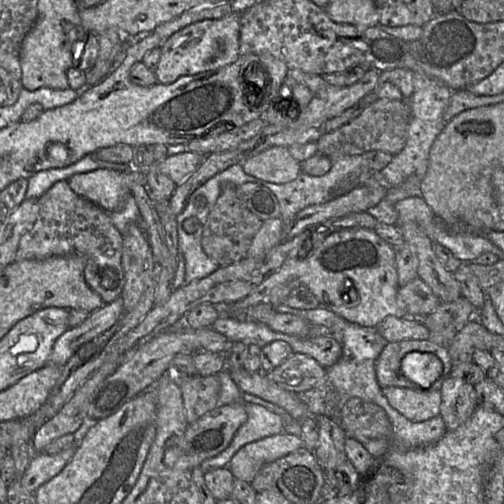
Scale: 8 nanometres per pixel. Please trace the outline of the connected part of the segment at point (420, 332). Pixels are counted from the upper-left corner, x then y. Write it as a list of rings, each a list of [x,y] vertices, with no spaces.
[[[389,317],[381,322],[376,330],[388,341],[429,340],[429,330],[426,326],[413,318]]]

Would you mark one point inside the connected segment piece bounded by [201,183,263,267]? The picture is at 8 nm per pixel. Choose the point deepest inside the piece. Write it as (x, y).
(230, 228)

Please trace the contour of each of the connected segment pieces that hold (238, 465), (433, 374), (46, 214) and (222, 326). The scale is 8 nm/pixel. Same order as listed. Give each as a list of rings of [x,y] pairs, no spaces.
[[[282,432],[243,446],[233,455],[228,467],[234,478],[251,483],[265,464],[280,459],[301,447],[304,447],[301,438]]]
[[[414,351],[401,360],[401,371],[408,380],[427,390],[442,375],[443,363],[433,353]]]
[[[68,181],[56,182],[37,202],[38,216],[32,228],[21,237],[15,261],[81,255],[86,260],[84,279],[87,285],[105,304],[117,299],[124,287],[123,235],[113,225],[108,213],[77,195]]]
[[[222,314],[211,326],[211,328],[220,334],[227,337],[232,342],[243,342],[247,346],[251,344],[255,344],[262,348],[263,346],[276,341],[276,340],[282,340],[285,341],[285,339],[282,338],[283,333],[275,332],[270,327],[268,327],[266,324],[261,322],[242,322],[238,321],[232,317],[229,317],[227,315]]]

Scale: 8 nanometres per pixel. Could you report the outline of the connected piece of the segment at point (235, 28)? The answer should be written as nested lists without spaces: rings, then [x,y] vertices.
[[[231,13],[222,19],[194,22],[168,37],[160,46],[161,55],[154,70],[161,84],[171,84],[179,77],[215,70],[235,62],[240,56],[240,14]]]

